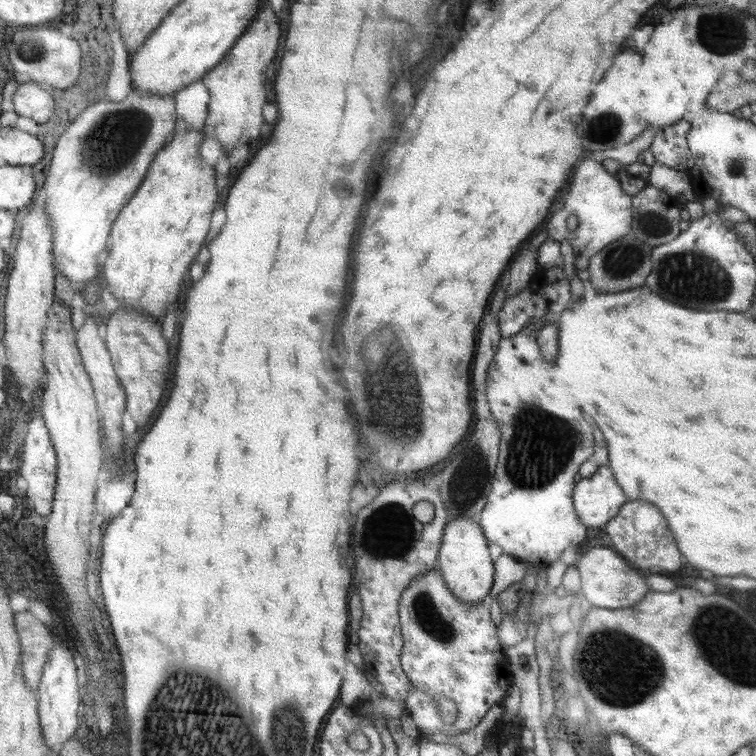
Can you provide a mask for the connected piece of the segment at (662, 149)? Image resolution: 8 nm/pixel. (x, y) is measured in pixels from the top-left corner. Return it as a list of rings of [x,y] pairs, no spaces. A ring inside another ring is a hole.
[[[679,120],[677,124],[671,124],[669,128],[659,130],[649,148],[649,152],[655,156],[655,162],[683,174],[691,172],[695,162],[687,144],[689,128],[691,124],[687,120]]]

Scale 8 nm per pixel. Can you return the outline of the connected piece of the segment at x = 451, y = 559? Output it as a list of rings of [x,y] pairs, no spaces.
[[[471,516],[451,518],[449,526],[445,528],[445,544],[439,550],[439,572],[443,572],[449,588],[453,588],[455,596],[459,596],[465,604],[477,606],[487,596],[491,596],[493,586],[497,582],[497,562],[493,562],[489,552],[489,536],[481,522],[475,522]]]

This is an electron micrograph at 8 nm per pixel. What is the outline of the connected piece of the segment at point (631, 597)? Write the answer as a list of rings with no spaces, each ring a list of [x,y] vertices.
[[[597,546],[593,550],[589,550],[577,564],[579,574],[581,574],[581,594],[579,600],[585,600],[587,596],[587,604],[597,606],[597,608],[627,608],[627,606],[635,606],[641,598],[645,598],[647,594],[647,584],[643,580],[643,576],[639,572],[635,572],[613,548],[607,546]]]

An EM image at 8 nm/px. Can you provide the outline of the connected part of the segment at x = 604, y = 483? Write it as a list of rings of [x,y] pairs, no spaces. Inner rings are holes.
[[[599,466],[599,470],[593,476],[581,478],[577,482],[577,516],[589,528],[607,528],[611,520],[621,512],[621,506],[627,500],[629,498],[625,496],[625,490],[617,484],[613,470],[609,470],[609,466]]]

